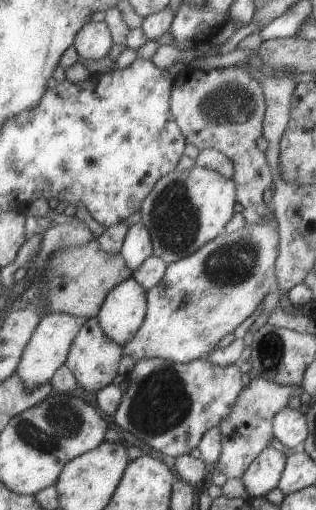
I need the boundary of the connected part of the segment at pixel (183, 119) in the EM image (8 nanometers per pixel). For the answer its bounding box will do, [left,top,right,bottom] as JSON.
[169,67,273,225]

